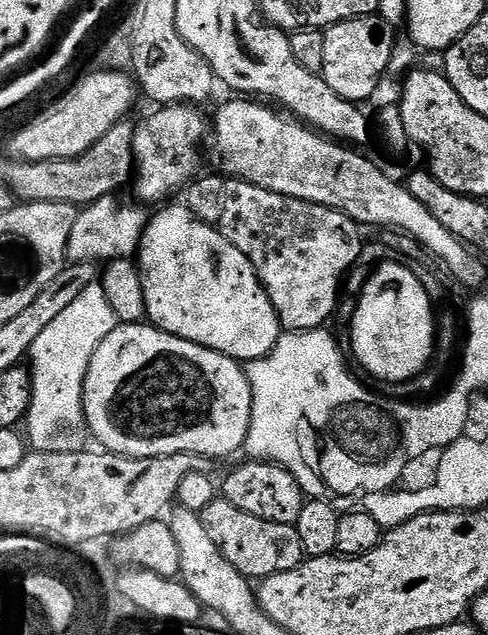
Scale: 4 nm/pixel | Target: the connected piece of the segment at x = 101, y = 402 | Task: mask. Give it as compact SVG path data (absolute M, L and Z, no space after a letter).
M120 323L94 349L94 357L90 357L90 369L86 373L84 382L84 419L88 423L88 429L93 440L101 443L99 446L105 452L113 455L128 455L132 459L149 459L159 455L173 455L174 453L186 453L187 455L203 455L204 458L213 461L224 459L232 455L236 450L244 447L244 442L250 429L250 417L252 416L252 386L248 380L248 372L237 360L226 357L217 351L206 349L202 345L194 345L185 339L174 337L165 331L159 331L157 327L143 323Z

